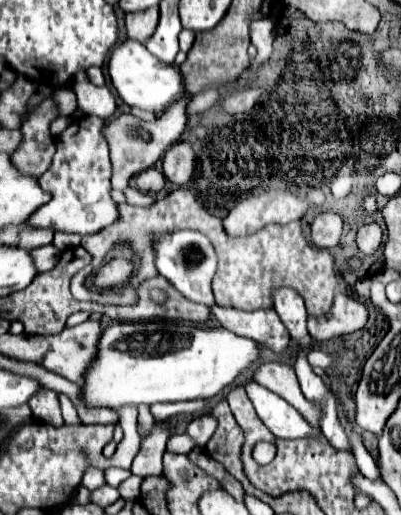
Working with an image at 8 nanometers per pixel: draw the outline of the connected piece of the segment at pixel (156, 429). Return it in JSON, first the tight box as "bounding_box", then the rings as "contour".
{"bounding_box":[131,421,173,479],"contour":[[[155,421],[153,429],[147,435],[141,435],[141,449],[131,465],[131,473],[143,479],[151,475],[161,475],[161,457],[171,435],[173,433],[169,429],[169,423]]]}

